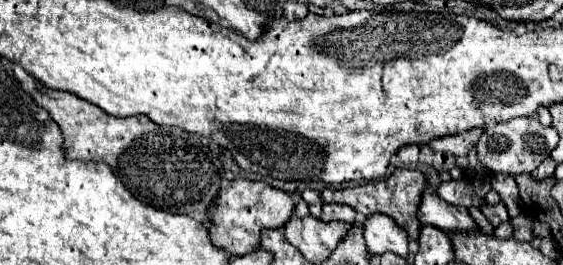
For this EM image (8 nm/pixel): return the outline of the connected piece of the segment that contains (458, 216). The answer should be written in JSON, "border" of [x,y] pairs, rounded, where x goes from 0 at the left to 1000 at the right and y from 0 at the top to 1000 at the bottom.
{"border":[[[755,721],[751,758],[744,781],[744,834],[748,842],[766,842],[783,857],[794,879],[840,879],[851,872],[851,849],[844,826],[833,811],[829,781],[812,781],[798,774],[783,743]]]}

